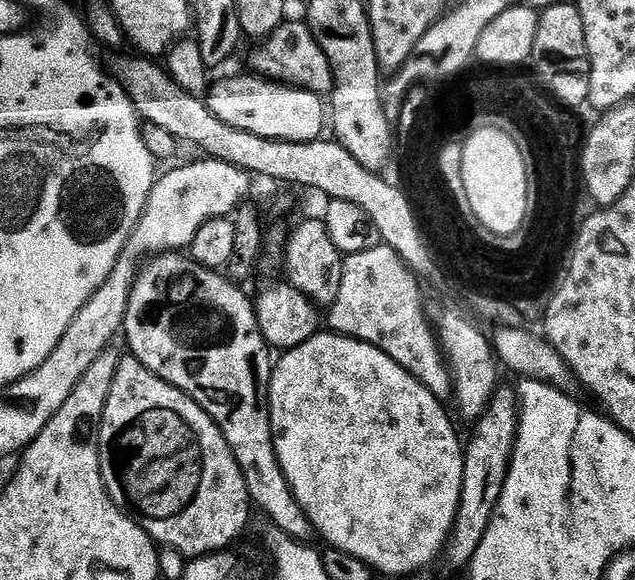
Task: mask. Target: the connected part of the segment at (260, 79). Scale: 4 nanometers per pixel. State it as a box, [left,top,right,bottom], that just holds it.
[206,76,326,142]

